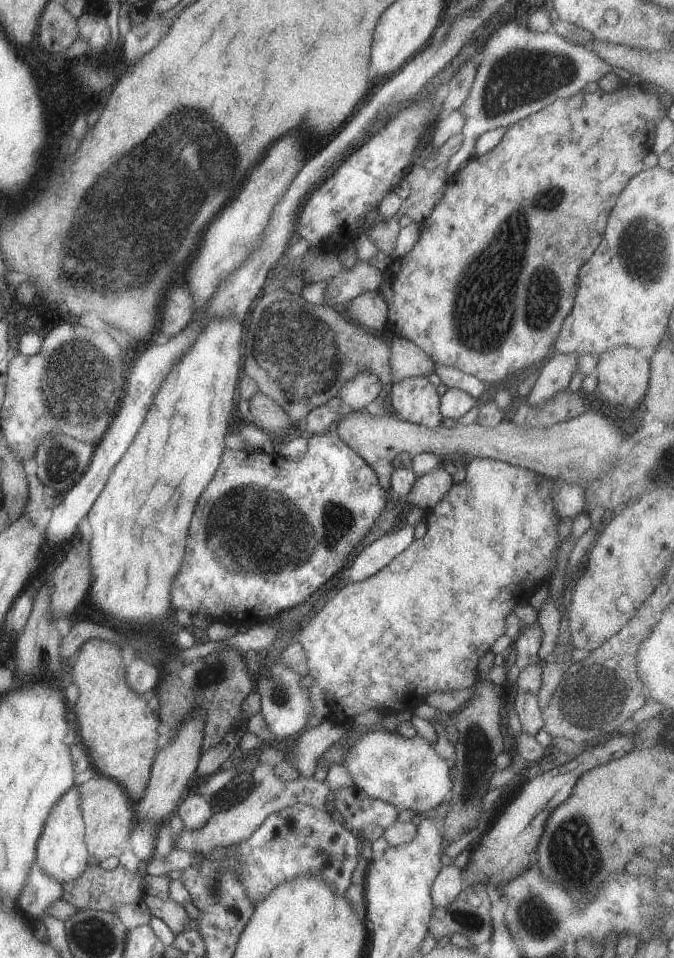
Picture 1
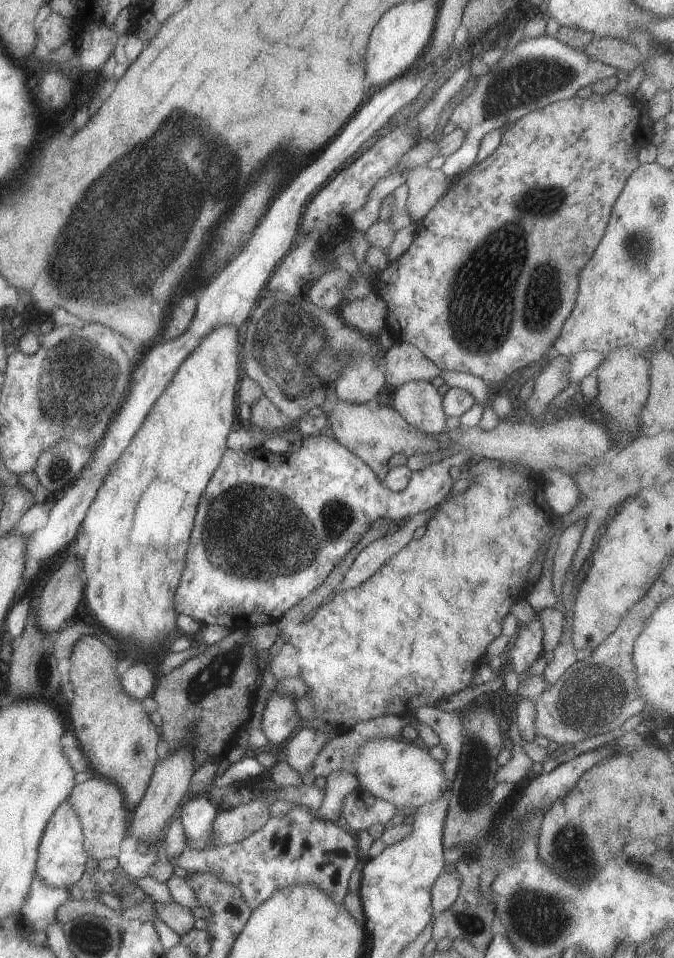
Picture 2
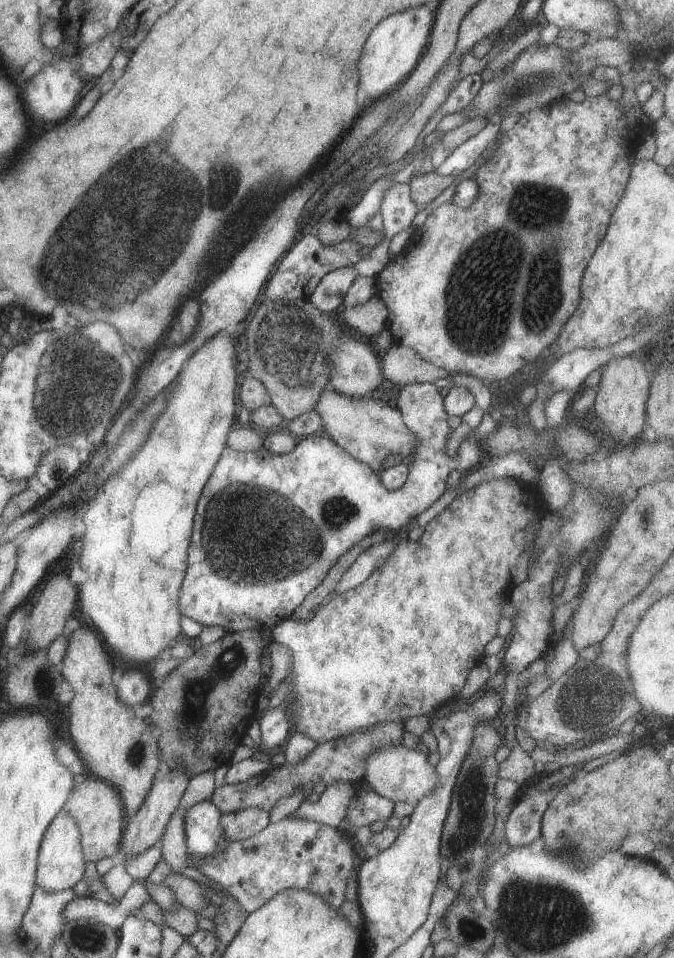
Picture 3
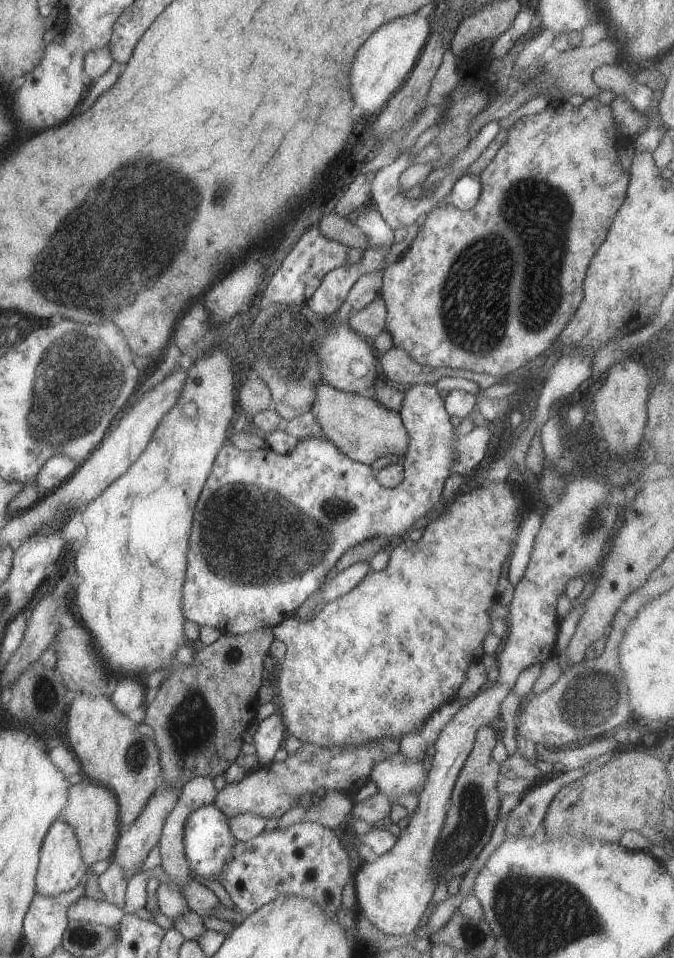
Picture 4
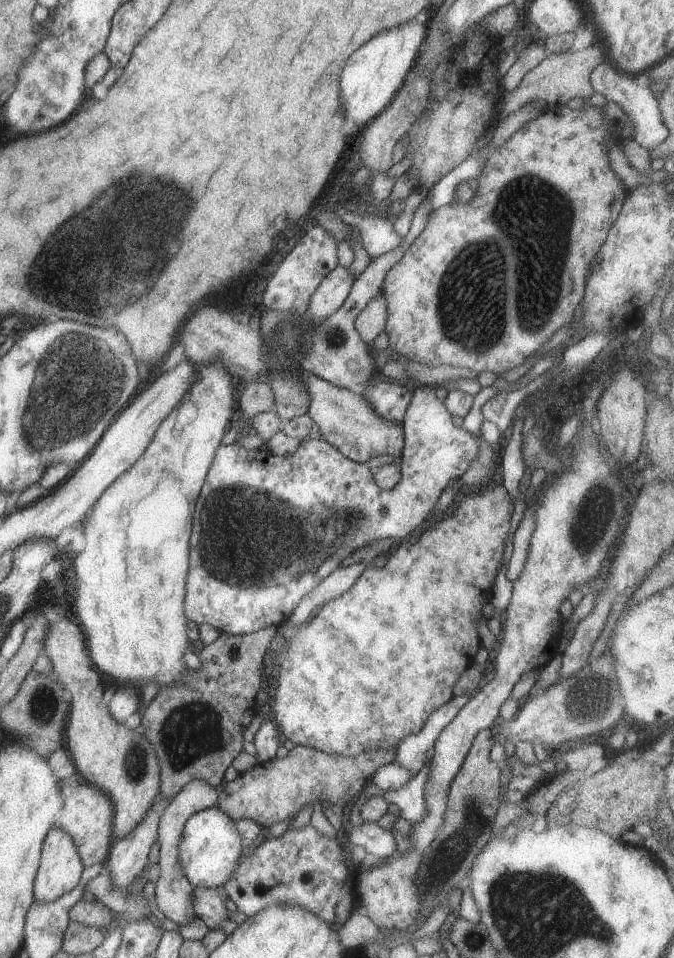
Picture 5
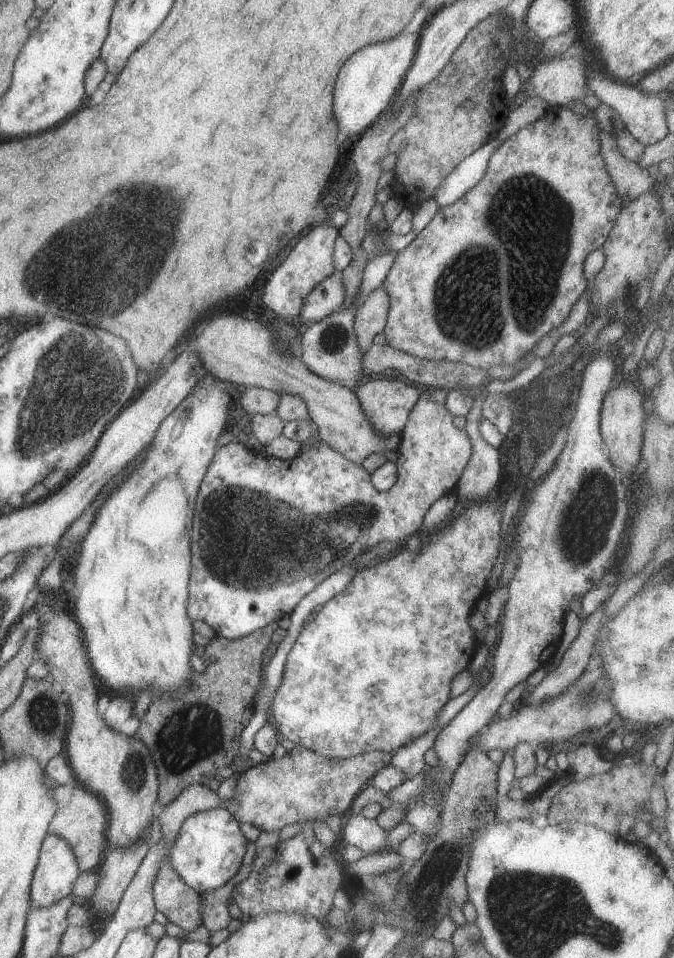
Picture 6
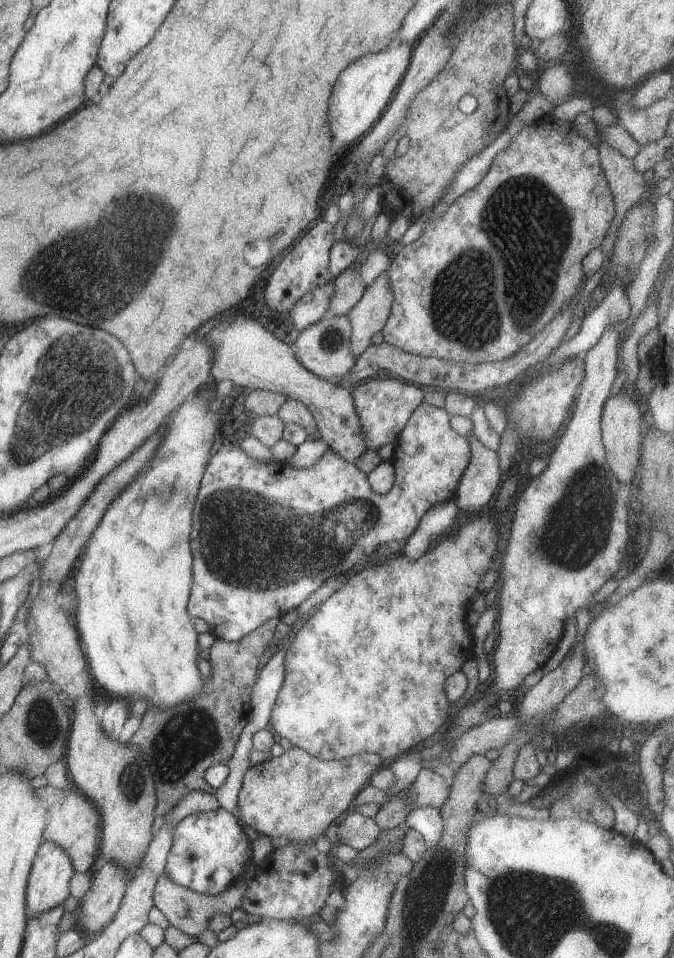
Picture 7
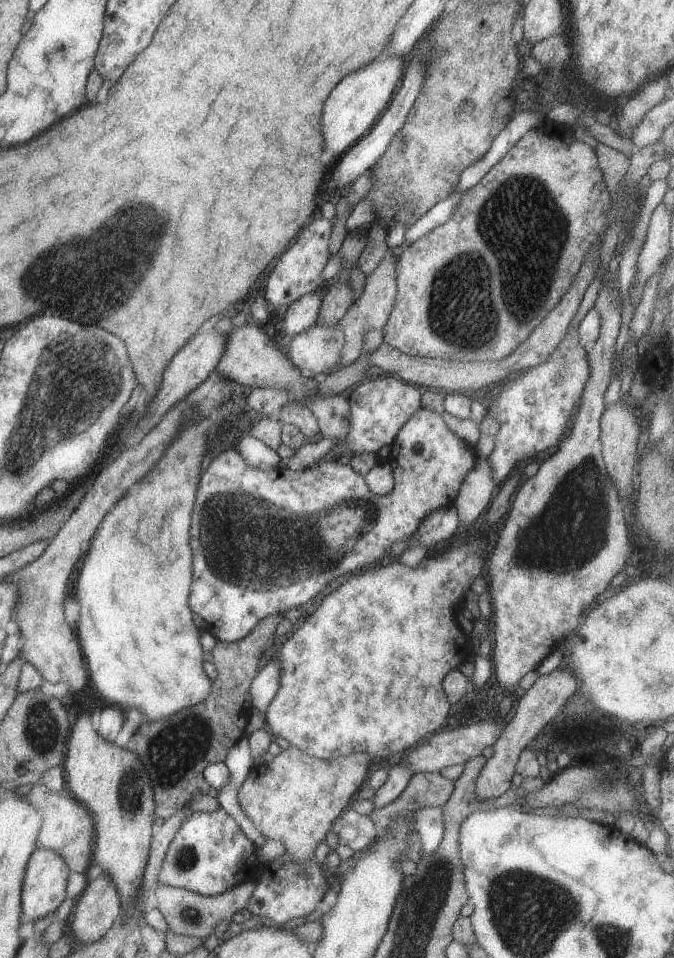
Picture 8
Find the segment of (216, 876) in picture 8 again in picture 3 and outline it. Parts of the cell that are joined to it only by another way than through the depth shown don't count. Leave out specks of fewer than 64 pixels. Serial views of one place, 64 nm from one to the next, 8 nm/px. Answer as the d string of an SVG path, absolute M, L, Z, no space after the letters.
M210 799L193 804L183 816L190 857L207 859L230 843L225 839L221 812Z

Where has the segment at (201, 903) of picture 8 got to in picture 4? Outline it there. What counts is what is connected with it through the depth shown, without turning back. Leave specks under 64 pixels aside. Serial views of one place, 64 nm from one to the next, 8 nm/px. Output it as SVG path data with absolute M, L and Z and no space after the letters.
M201 776L189 780L184 783L181 788L181 793L176 803L176 806L171 810L166 822L163 826L163 831L159 840L161 852L161 866L166 874L169 876L166 884L160 883L156 891L156 898L158 899L159 911L168 916L168 918L175 919L182 916L184 912L189 911L182 885L190 880L189 875L189 862L186 858L185 846L183 841L185 822L188 816L192 814L197 808L204 805L213 804L214 797L216 796L216 788L214 781L207 776Z

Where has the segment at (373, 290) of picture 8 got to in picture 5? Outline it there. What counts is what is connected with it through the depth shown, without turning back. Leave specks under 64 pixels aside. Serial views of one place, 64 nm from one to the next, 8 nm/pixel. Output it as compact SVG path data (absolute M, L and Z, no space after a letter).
M380 292L368 303L367 308L356 317L355 327L368 344L385 330L386 321L387 302Z

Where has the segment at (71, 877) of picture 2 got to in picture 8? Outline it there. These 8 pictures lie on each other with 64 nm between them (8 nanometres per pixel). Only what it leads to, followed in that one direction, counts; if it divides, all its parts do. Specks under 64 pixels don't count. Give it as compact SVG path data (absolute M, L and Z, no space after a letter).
M36 849L31 854L21 890L22 923L36 923L39 918L58 910L62 901L67 897L66 889L70 873L71 870L68 868L66 861L53 850Z

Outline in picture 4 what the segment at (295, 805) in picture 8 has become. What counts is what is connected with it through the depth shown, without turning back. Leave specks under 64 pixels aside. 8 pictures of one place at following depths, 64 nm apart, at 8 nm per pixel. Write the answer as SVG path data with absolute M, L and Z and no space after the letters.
M385 736L358 746L321 747L306 743L298 752L288 755L282 763L270 763L251 772L244 780L226 783L218 790L213 804L227 818L244 813L254 813L264 818L279 818L298 802L306 792L315 793L318 788L326 791L342 791L354 796L360 788L369 782L372 767L385 758L390 758L400 751L397 736Z

